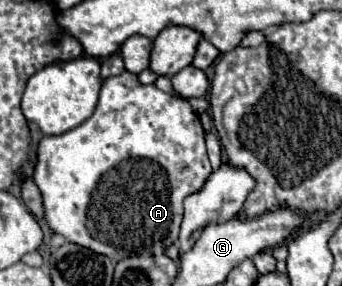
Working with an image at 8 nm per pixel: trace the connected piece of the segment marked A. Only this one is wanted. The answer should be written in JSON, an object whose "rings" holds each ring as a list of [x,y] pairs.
{"rings":[[[121,73],[117,77],[107,77],[103,81],[103,87],[101,87],[101,93],[99,93],[99,103],[97,103],[97,109],[95,113],[83,121],[79,127],[63,133],[63,135],[57,135],[57,137],[43,137],[41,143],[39,143],[39,149],[37,149],[37,165],[35,165],[35,183],[43,195],[43,207],[45,207],[45,221],[47,225],[63,235],[65,239],[81,245],[81,247],[87,247],[95,253],[101,253],[101,255],[107,255],[115,261],[121,261],[129,255],[139,255],[139,253],[165,253],[165,249],[177,241],[179,237],[179,225],[181,225],[181,219],[183,219],[183,199],[189,195],[189,193],[197,193],[207,177],[211,175],[211,165],[209,165],[209,159],[207,159],[207,149],[205,149],[205,131],[199,123],[199,117],[193,113],[191,105],[181,99],[181,97],[173,97],[169,93],[163,93],[159,91],[155,85],[143,85],[139,83],[137,75],[135,73]]]}

